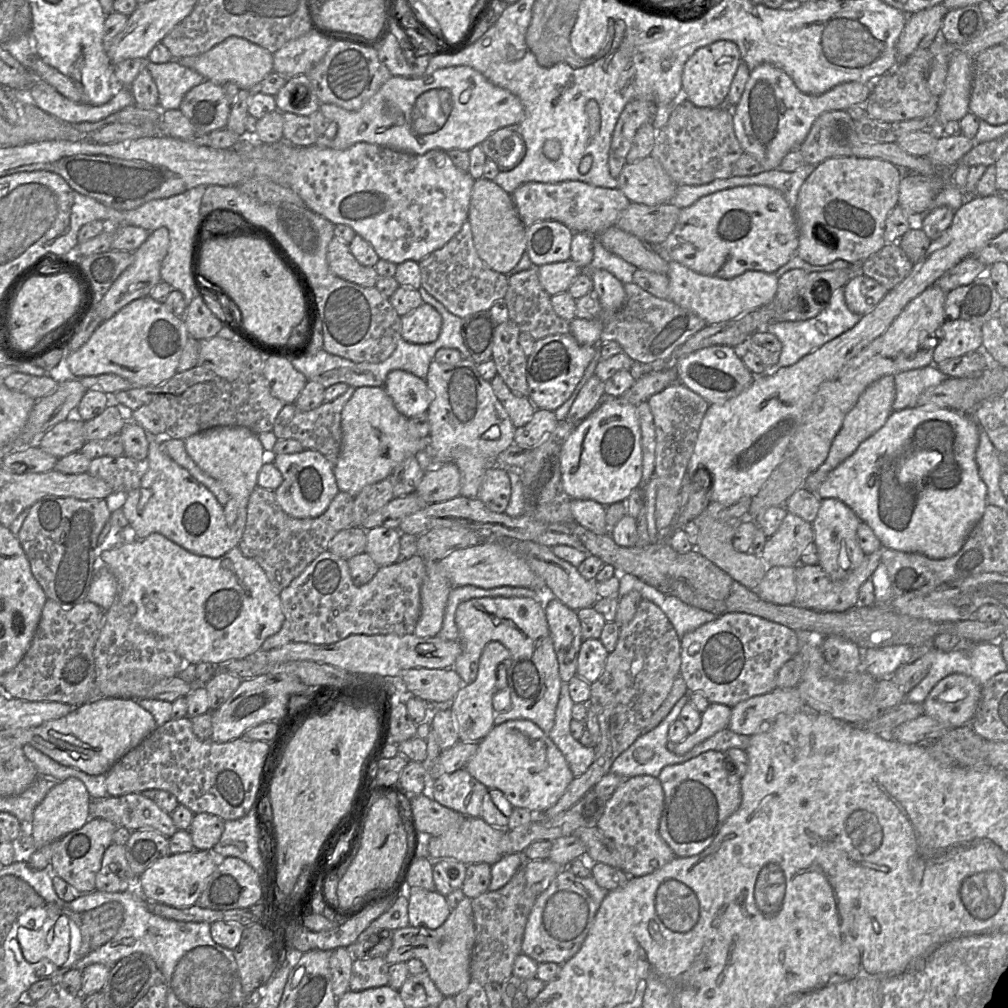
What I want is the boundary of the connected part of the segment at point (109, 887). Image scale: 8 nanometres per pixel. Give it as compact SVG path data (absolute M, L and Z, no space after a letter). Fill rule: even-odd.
M112 843L102 857L95 889L102 892L123 892L136 888L138 877L126 859L125 845Z

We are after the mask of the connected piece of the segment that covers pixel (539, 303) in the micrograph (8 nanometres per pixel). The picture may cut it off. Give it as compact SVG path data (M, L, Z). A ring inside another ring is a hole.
M537 267L520 271L508 277L508 289L504 296L509 319L521 332L527 332L537 341L549 335L570 333L570 321L559 317L553 310L551 296L542 288Z

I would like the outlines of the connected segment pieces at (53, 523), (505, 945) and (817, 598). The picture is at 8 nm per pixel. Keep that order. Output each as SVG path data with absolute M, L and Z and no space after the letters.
M45 496L29 509L16 537L47 600L29 648L20 662L1 676L1 683L13 698L24 701L55 701L80 706L101 700L102 695L95 684L93 651L103 626L104 610L85 601L85 597L91 584L97 539L111 515L108 503L105 499L79 500L73 497Z
M523 865L505 886L471 900L475 926L475 942L469 967L472 981L482 986L487 983L502 984L512 975L514 960L522 953L526 922L537 898L527 886Z
M883 546L867 554L862 564L841 580L832 580L818 565L798 564L795 568L796 596L792 605L815 611L841 612L857 605L861 585L869 578L881 563Z

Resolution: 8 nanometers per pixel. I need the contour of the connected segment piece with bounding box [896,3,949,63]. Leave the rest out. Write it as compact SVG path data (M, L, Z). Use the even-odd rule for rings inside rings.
M939 3L909 15L896 43L899 63L908 59L917 50L927 48L940 37L942 20L948 11Z

